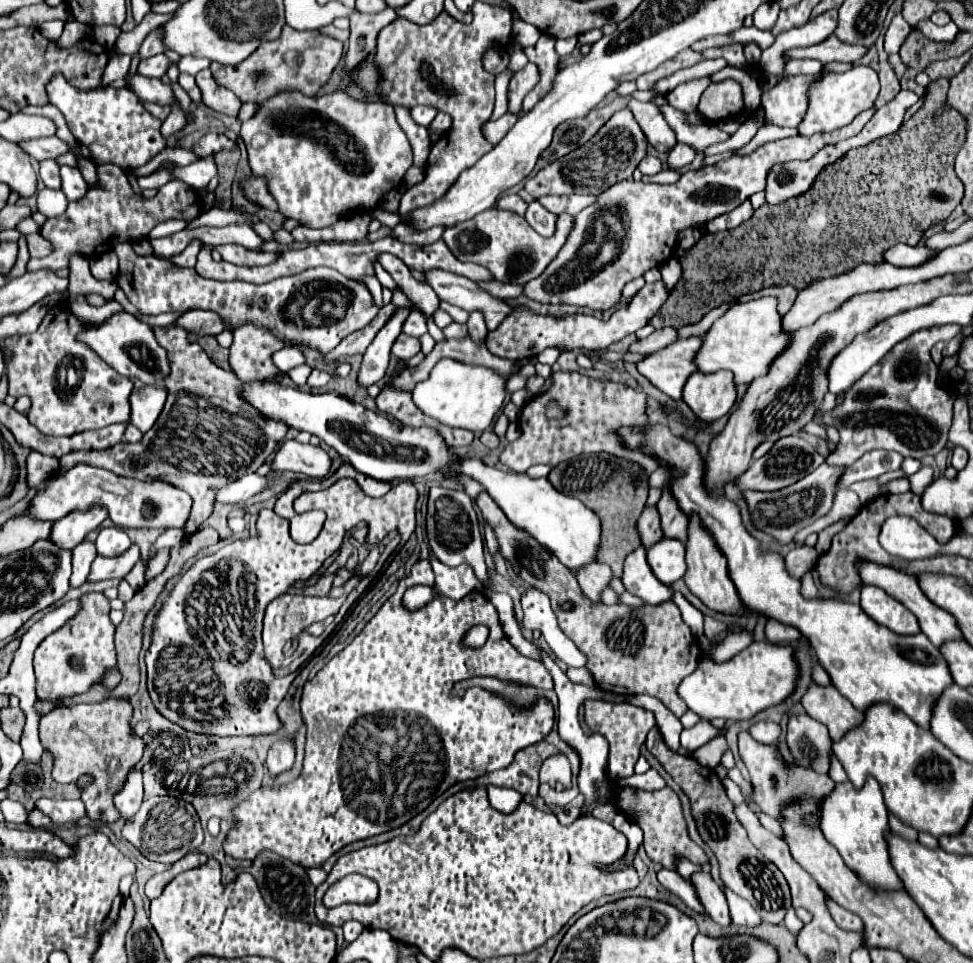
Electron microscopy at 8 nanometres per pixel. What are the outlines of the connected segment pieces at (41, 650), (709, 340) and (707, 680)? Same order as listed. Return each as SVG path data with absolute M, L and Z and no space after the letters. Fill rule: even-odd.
M86 592L84 596L80 596L80 612L74 614L62 628L58 628L56 632L52 632L50 636L46 636L42 640L42 644L34 652L36 694L38 694L40 700L58 700L62 696L72 696L72 694L86 692L92 684L100 682L100 678L104 674L104 668L114 668L116 666L116 652L114 652L114 630L116 630L116 626L110 622L108 612L110 612L110 604L108 604L108 598L104 594ZM72 658L78 658L82 662L82 666L72 668L72 664L70 664Z
M760 298L760 300L750 300L746 304L734 304L728 308L724 316L720 316L710 330L706 332L700 350L694 356L694 364L700 372L716 372L716 370L730 370L734 374L736 384L750 384L756 376L762 376L764 370L768 370L770 360L774 360L788 344L788 336L780 328L782 316L776 310L776 298Z
M724 630L716 634L714 638L706 638L706 636L698 638L698 644L700 644L698 668L688 678L684 678L678 686L678 696L702 720L712 720L712 718L750 720L758 712L784 702L796 690L796 684L800 678L800 666L790 646L752 642L734 658L726 662L716 662L714 658L710 658L710 650L718 646L728 634L730 630Z

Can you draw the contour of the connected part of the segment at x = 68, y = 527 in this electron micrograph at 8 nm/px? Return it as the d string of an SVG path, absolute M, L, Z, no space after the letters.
M98 504L86 510L74 510L68 516L54 522L50 538L54 538L56 544L62 544L64 548L74 548L80 540L86 538L90 530L98 528L106 518L108 510Z

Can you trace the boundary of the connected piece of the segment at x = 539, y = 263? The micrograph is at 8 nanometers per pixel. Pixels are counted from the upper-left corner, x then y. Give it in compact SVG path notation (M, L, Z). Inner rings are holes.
M490 208L462 224L446 228L442 234L442 240L460 262L480 264L488 268L492 276L500 282L526 284L528 280L540 276L544 268L556 258L566 238L570 236L572 228L574 228L574 216L560 214L556 234L552 234L552 238L544 238L522 216Z

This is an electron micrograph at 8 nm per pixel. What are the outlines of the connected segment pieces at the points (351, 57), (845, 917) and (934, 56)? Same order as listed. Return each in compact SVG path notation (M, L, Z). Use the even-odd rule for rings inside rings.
M386 8L378 14L354 12L350 16L350 46L346 54L346 72L350 72L354 66L366 60L366 56L372 52L376 44L378 32L396 18L398 16L394 8Z
M824 894L824 900L826 900L826 906L828 906L828 910L830 910L830 916L834 918L836 924L840 924L840 928L852 930L852 932L862 932L862 930L864 930L864 924L862 924L862 920L860 920L856 914L840 908L840 906L838 906L834 900L830 900L826 894Z
M918 28L912 30L912 34L908 36L908 40L902 44L900 48L900 58L902 62L906 62L910 66L910 70L904 74L904 78L900 80L901 89L908 89L922 96L925 94L926 88L914 84L914 76L932 60L946 60L948 58L948 44L944 44L944 48L932 40L928 40Z

